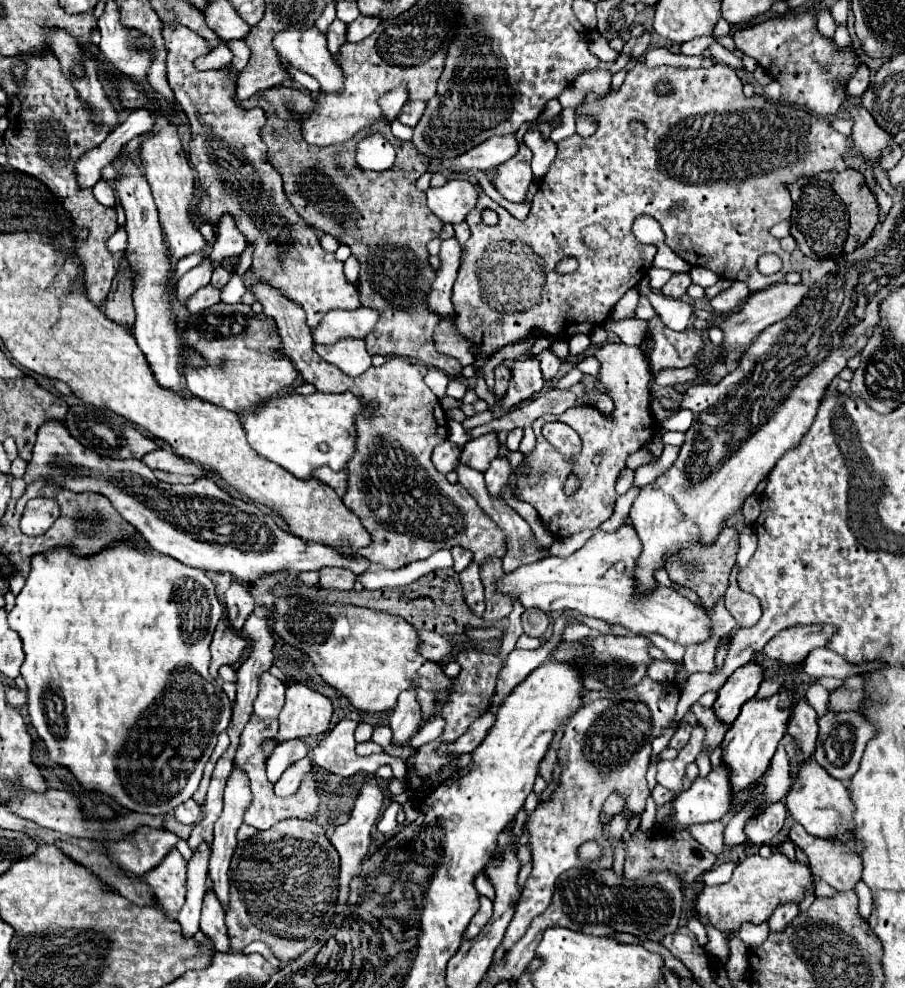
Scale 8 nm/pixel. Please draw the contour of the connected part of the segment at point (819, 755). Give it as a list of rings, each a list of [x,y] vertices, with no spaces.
[[[827,709],[827,713],[819,719],[819,737],[813,757],[829,775],[833,775],[839,781],[845,781],[857,773],[859,761],[865,751],[865,743],[869,743],[873,737],[875,737],[875,725],[871,725],[871,721],[865,719],[861,711],[841,713]]]

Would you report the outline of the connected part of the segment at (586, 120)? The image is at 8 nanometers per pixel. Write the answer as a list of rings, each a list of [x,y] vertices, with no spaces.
[[[583,115],[581,119],[577,119],[577,135],[593,135],[597,131],[597,123],[593,121],[591,115]]]

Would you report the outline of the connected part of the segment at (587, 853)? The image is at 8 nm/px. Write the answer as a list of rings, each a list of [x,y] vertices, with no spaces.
[[[589,841],[589,843],[585,843],[583,847],[581,847],[581,853],[579,853],[585,861],[597,861],[599,859],[599,855],[601,855],[601,849],[599,849],[599,845],[595,843],[595,841]]]

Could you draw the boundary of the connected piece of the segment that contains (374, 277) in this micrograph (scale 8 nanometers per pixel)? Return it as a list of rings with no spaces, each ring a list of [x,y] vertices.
[[[275,87],[259,91],[249,99],[235,95],[235,103],[243,109],[261,107],[265,111],[267,121],[259,135],[267,145],[269,163],[281,173],[285,195],[297,213],[311,227],[347,245],[359,259],[359,301],[363,307],[379,311],[379,323],[365,337],[369,355],[411,357],[451,377],[459,377],[459,361],[435,351],[433,329],[441,317],[425,307],[425,295],[435,277],[427,261],[427,241],[439,237],[445,223],[429,211],[425,193],[415,187],[415,181],[427,171],[415,147],[409,141],[393,139],[397,149],[393,167],[381,173],[363,171],[355,161],[357,139],[329,147],[309,145],[303,139],[301,127],[293,121],[289,109],[311,109],[311,97],[305,91]]]

